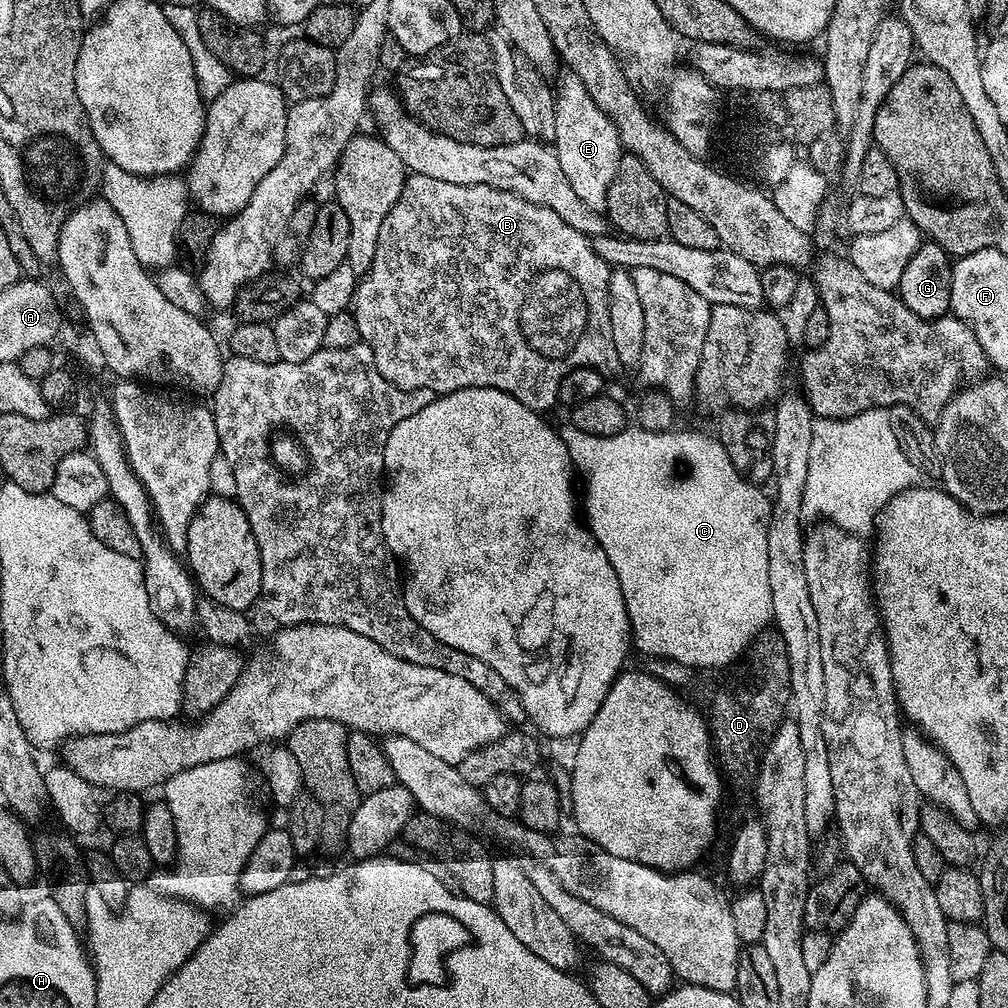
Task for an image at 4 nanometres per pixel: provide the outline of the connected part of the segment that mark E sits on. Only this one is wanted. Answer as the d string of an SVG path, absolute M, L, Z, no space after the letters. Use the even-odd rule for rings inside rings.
M565 71L564 77L556 84L556 106L554 106L554 130L556 139L554 151L558 158L558 166L562 166L562 174L570 181L570 187L590 210L604 212L608 207L608 191L610 182L614 182L614 170L618 170L618 162L622 155L618 130L614 122L586 94L586 86L573 72Z

